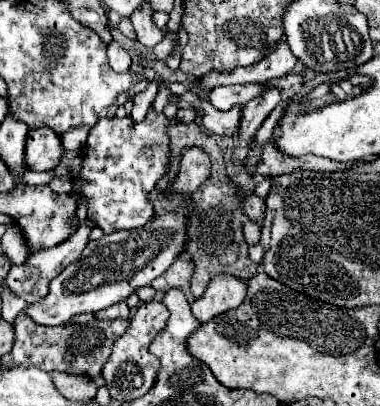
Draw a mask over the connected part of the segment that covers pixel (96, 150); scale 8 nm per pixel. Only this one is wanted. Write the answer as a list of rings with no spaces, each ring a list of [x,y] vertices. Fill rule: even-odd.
[[[153,107],[141,123],[135,123],[131,117],[113,117],[91,127],[81,171],[77,175],[77,179],[81,179],[81,187],[75,187],[71,195],[77,201],[81,197],[87,199],[87,215],[97,227],[103,229],[105,235],[121,229],[143,227],[155,215],[149,193],[169,171],[171,149],[167,127],[169,119]]]

